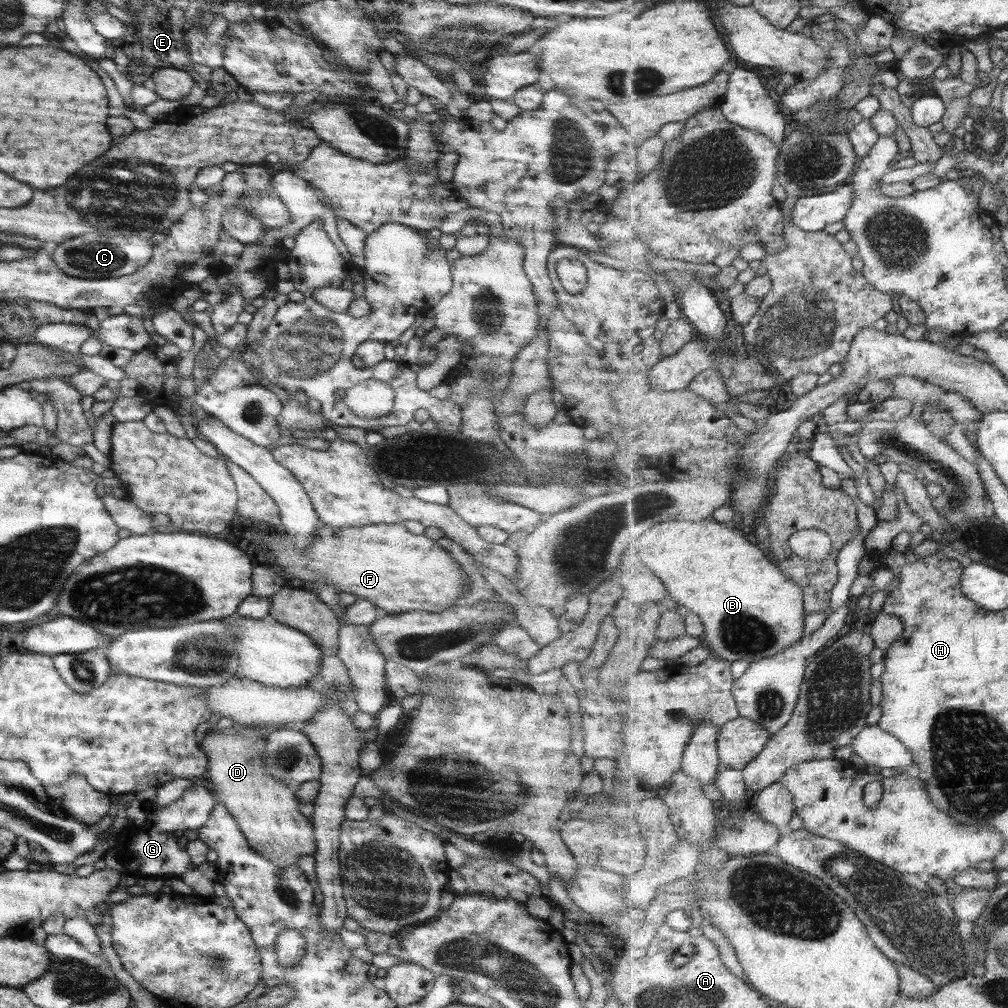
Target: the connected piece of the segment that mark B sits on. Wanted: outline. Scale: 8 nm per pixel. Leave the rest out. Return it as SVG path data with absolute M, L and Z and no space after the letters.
M712 518L702 520L701 522L689 522L686 520L660 522L657 526L653 526L651 530L647 530L647 532L641 536L639 556L636 556L635 560L654 567L657 576L665 582L665 586L670 592L669 599L671 603L686 606L702 618L705 625L705 632L703 634L704 643L714 650L715 655L725 660L731 662L748 660L750 664L753 664L753 662L773 656L782 650L793 648L793 646L804 637L803 630L805 630L805 615L807 614L804 604L804 590L801 588L801 585L793 580L789 580L789 578L785 576L785 573L779 568L779 565L775 562L773 556L768 553L765 546L751 544L749 538L743 536L741 532L727 528L725 523L717 522Z

